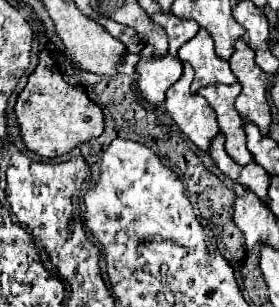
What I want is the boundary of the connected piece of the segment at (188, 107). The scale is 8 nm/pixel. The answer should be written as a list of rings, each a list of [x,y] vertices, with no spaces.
[[[183,64],[183,68],[183,76],[167,90],[165,108],[183,134],[203,152],[209,152],[211,140],[219,134],[215,112],[205,98],[191,94],[189,86],[193,82],[193,68],[189,64]]]

